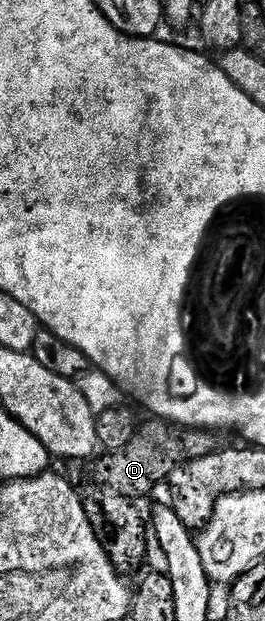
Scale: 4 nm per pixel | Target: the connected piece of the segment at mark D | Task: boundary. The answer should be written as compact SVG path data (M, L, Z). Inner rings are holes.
M156 419L151 422L145 427L143 424L130 443L122 449L101 454L91 464L93 465L91 478L130 500L141 501L140 499L146 498L160 482L163 484L169 475L174 473L176 467L212 455L221 450L226 443L223 434L210 429L181 430L177 424L167 421Z

